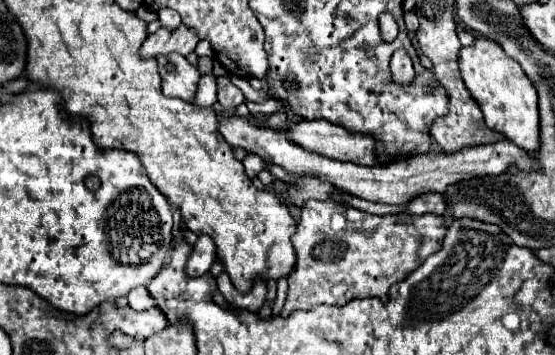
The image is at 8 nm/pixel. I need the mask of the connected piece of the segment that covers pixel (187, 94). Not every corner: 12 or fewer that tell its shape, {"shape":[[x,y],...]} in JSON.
{"shape":[[177,53],[157,57],[163,95],[193,103],[197,69]]}

